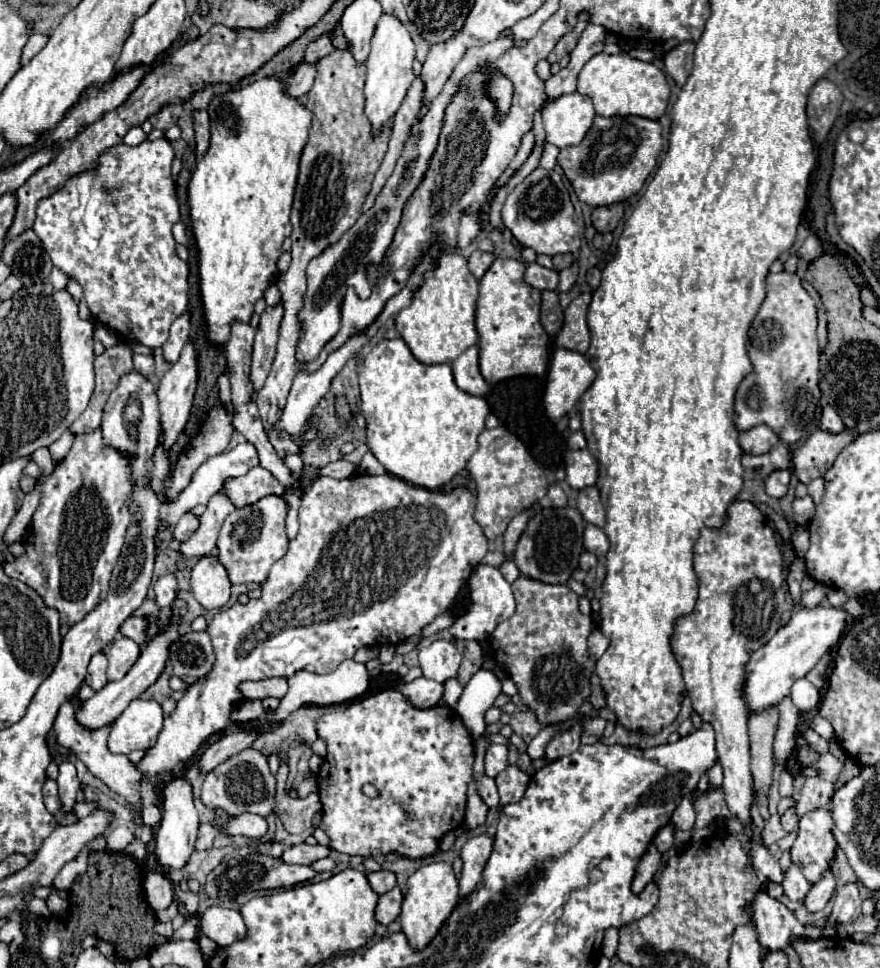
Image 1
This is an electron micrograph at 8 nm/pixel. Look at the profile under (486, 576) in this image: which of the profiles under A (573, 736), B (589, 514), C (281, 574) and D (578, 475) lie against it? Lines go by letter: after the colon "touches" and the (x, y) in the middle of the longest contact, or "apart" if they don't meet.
A: touches (507, 617)
B: apart
C: touches (471, 572)
D: apart

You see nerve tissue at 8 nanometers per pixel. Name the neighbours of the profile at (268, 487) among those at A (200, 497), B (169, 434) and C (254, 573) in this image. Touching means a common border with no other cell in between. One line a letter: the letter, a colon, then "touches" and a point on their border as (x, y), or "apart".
A: touches (238, 476)
B: apart
C: touches (259, 499)

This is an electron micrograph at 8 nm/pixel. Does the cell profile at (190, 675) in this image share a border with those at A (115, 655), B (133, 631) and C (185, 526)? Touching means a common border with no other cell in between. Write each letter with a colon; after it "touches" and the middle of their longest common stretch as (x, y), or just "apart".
A: apart
B: apart
C: apart

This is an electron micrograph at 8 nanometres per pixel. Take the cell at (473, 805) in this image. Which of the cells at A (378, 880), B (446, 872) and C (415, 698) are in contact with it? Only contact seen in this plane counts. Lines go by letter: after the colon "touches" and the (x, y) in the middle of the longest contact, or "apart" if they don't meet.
A: apart
B: apart
C: apart

